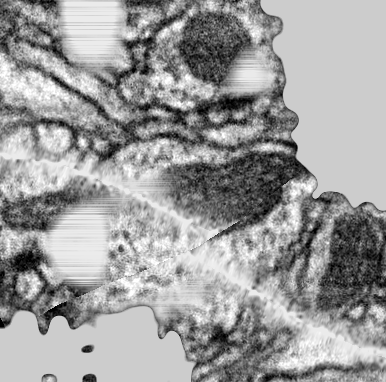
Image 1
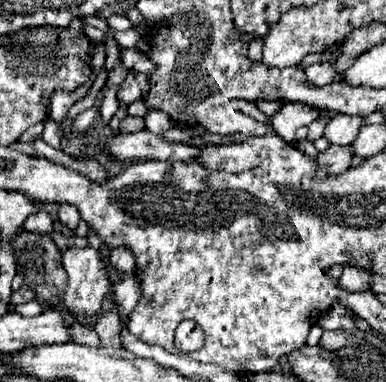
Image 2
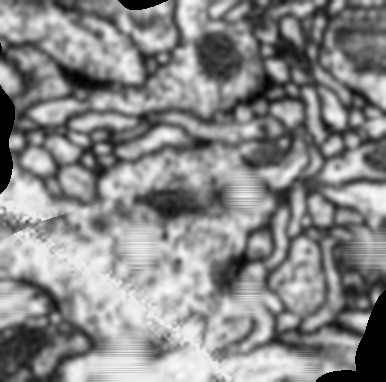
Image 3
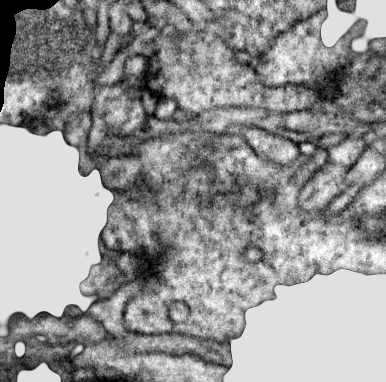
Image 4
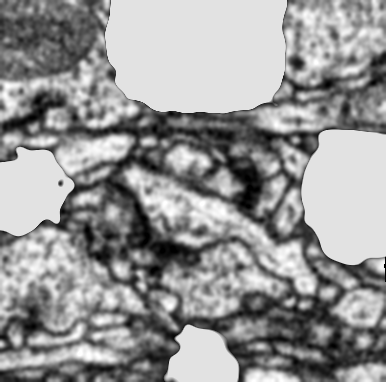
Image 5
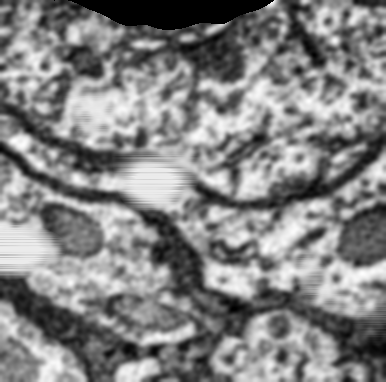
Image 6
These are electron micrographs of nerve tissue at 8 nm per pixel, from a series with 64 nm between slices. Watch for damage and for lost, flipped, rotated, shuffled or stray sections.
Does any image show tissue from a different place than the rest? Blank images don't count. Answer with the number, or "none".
6

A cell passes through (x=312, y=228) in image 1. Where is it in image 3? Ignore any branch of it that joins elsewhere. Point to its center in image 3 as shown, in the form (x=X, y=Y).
(x=322, y=213)

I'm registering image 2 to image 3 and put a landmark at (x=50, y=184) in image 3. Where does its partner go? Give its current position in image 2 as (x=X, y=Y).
(x=350, y=167)

